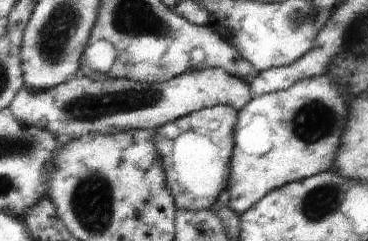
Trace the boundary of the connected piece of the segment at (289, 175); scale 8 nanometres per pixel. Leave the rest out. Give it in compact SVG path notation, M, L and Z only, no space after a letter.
M331 73L297 81L284 91L252 98L237 115L233 155L230 161L231 173L229 173L229 185L226 187L231 196L229 209L243 215L267 193L283 185L332 170L351 103L346 84L341 79L333 77Z

